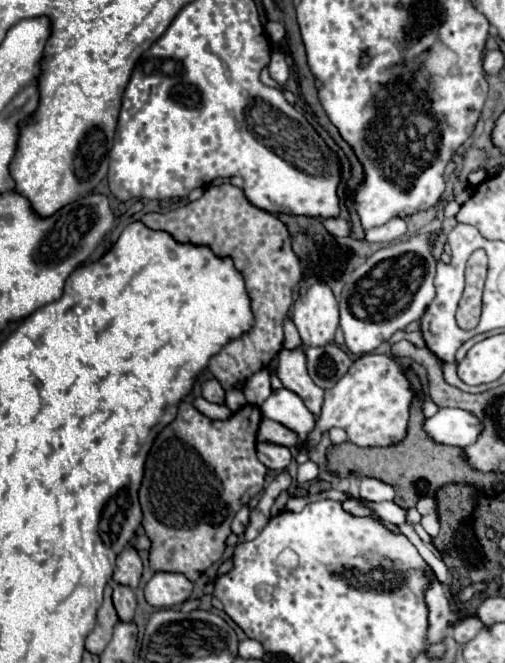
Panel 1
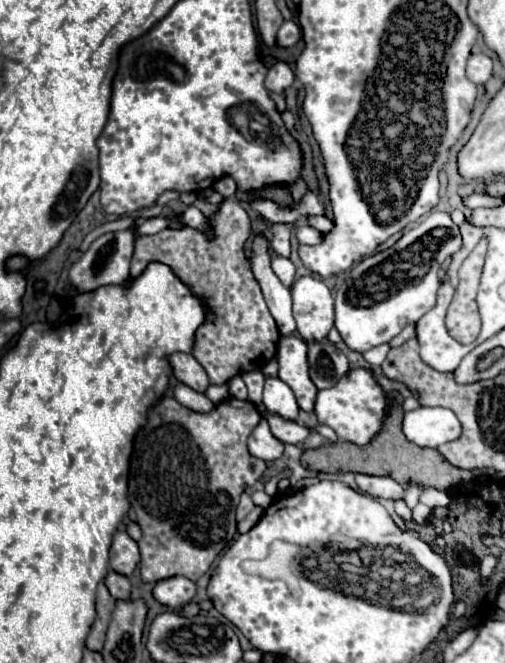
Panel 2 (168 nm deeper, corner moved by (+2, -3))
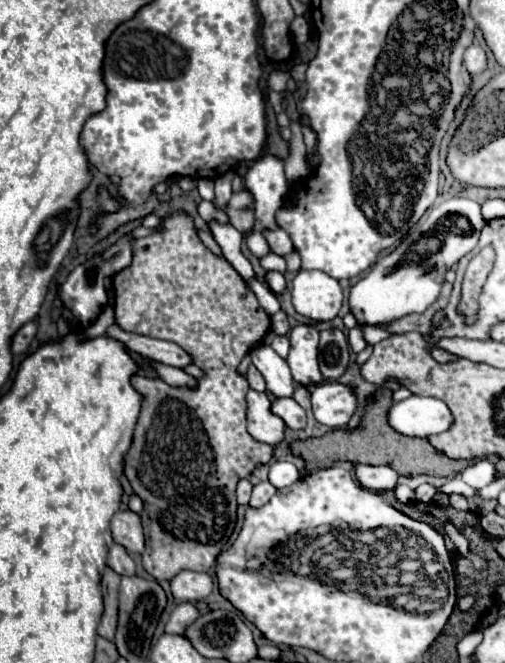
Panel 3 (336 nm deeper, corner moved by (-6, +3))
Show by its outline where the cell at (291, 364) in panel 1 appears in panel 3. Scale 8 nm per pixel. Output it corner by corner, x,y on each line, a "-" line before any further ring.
299,325
293,327
289,333
291,351
287,357
287,363
291,367
293,379
303,385
311,387
323,381
323,375
317,367
317,345
319,345
319,333
311,325

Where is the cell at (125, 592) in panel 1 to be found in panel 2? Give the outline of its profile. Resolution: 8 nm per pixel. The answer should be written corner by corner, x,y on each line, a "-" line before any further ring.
109,571
107,577
105,577
105,585
107,589
111,591
111,595
115,599
129,599
129,593
131,593
131,583
125,575
117,575
117,571

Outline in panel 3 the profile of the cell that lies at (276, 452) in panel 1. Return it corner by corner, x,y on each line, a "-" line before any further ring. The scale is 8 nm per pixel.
249,391
247,393
249,409
247,409
247,429
253,439
267,443
271,447
279,445
285,437
285,423
269,411
269,397
267,393
259,391

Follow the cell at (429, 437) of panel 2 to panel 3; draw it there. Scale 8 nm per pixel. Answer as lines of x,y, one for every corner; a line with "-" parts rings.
411,395
389,409
389,425
401,435
427,439
447,431
453,425
453,413
441,399

